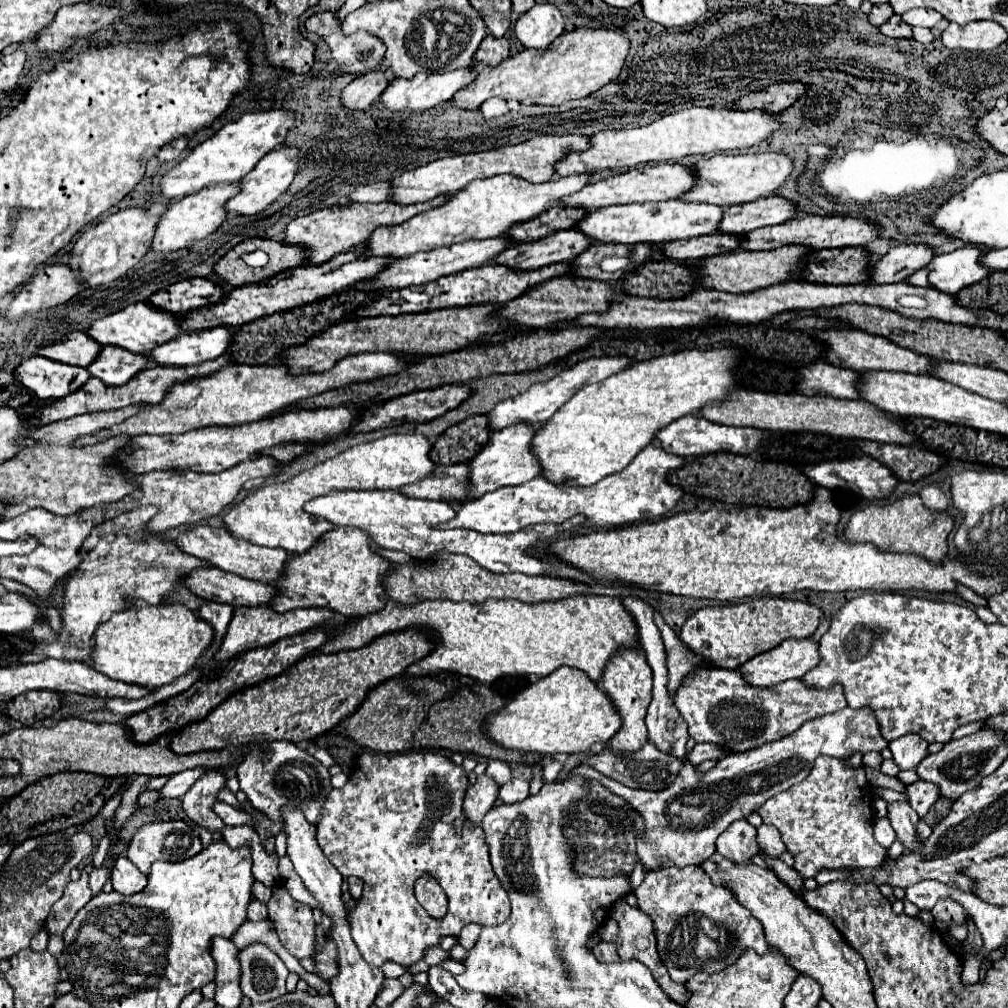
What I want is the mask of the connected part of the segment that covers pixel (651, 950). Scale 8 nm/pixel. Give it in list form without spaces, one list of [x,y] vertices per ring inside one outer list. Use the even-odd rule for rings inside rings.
[[[625,900],[615,902],[615,906],[613,906],[613,918],[619,922],[619,936],[617,936],[617,952],[619,952],[619,956],[623,960],[629,960],[629,958],[635,956],[637,960],[641,960],[643,964],[647,964],[651,968],[657,984],[669,994],[669,998],[673,998],[675,1002],[683,1004],[689,998],[689,990],[683,984],[677,984],[677,982],[673,982],[669,978],[669,972],[663,966],[663,962],[657,952],[656,936],[653,934],[653,922],[651,922],[651,918],[647,914],[643,914],[639,908],[629,906]]]

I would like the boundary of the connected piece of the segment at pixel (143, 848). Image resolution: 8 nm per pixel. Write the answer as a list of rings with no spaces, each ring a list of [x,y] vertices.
[[[171,820],[171,822],[147,822],[137,832],[133,834],[129,846],[127,846],[127,858],[143,872],[149,874],[149,868],[157,860],[169,860],[169,862],[179,862],[179,860],[189,860],[193,858],[199,850],[203,850],[201,840],[199,840],[199,828],[185,822],[185,820]]]

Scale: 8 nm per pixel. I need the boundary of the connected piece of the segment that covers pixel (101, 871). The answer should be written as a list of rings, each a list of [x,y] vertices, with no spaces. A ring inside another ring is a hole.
[[[99,866],[95,868],[91,874],[89,874],[89,888],[93,894],[99,894],[103,890],[103,884],[107,882],[109,878],[109,870],[105,866]]]

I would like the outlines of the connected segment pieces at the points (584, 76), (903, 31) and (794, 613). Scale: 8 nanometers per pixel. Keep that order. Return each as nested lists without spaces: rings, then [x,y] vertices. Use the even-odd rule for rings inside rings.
[[[579,28],[573,32],[563,32],[557,42],[553,42],[547,50],[523,50],[499,66],[491,68],[481,62],[475,62],[471,68],[475,72],[475,80],[457,90],[449,104],[461,110],[477,110],[487,98],[503,98],[503,100],[519,100],[533,102],[545,106],[559,106],[573,98],[585,98],[609,84],[619,76],[623,62],[629,52],[629,40],[607,28]]]
[[[893,14],[893,18],[889,18],[879,30],[891,38],[911,38],[911,26],[903,22],[899,14]]]
[[[765,596],[765,598],[755,598],[755,600],[745,600],[745,602],[739,602],[739,604],[727,604],[727,606],[707,606],[707,608],[701,608],[697,610],[681,628],[679,632],[679,640],[695,654],[699,654],[705,664],[703,666],[697,666],[695,670],[699,668],[729,668],[729,670],[735,670],[737,666],[745,664],[749,658],[761,654],[761,652],[767,652],[771,648],[775,648],[777,644],[781,644],[783,640],[787,638],[809,638],[817,626],[819,626],[819,618],[821,618],[821,610],[811,606],[811,604],[805,604],[805,602],[797,602],[797,600],[787,600],[787,598],[771,598],[771,596]]]

